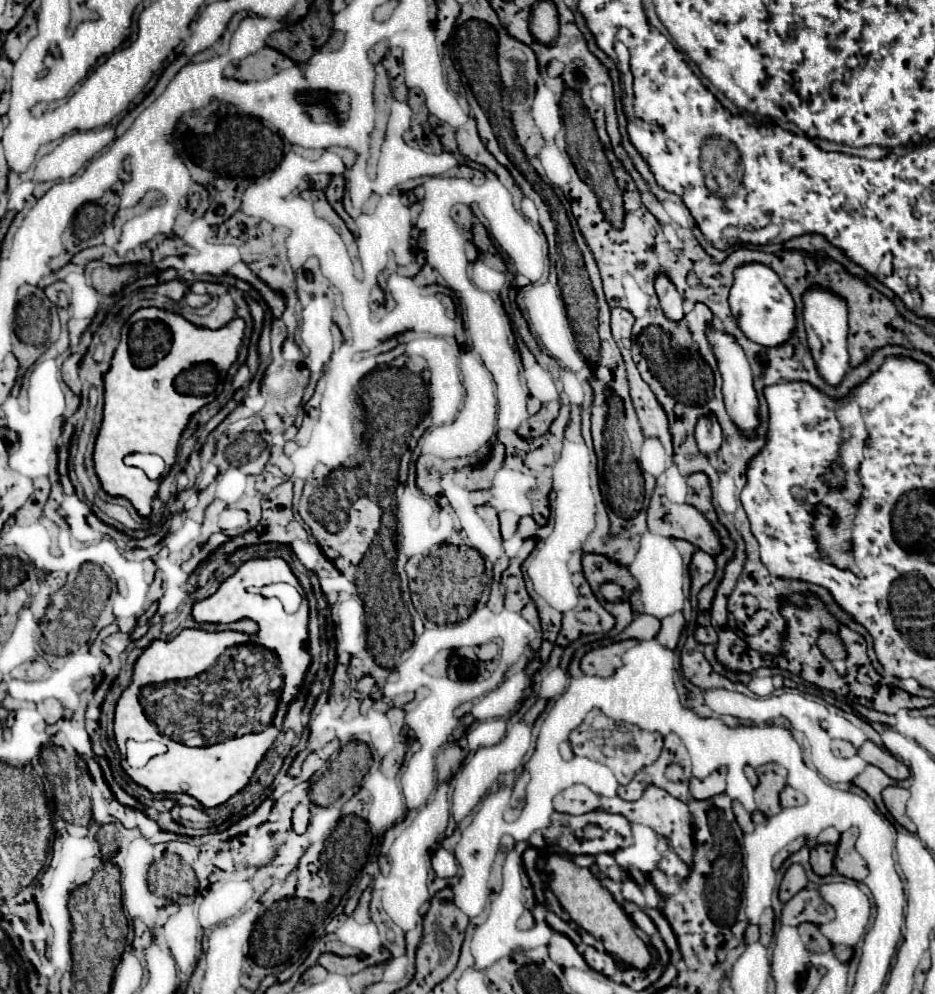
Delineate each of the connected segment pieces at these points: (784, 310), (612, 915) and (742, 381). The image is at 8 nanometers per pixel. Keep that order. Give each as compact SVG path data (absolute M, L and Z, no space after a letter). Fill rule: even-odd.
M749 262L741 264L733 272L733 286L729 292L729 304L733 314L737 314L737 322L745 336L757 344L763 346L779 346L787 342L795 328L795 304L785 288L785 284L779 280L779 276L765 264Z
M549 856L545 870L551 878L549 886L551 886L553 894L557 896L563 910L571 916L573 922L577 922L583 930L587 930L599 942L603 942L605 950L611 956L615 956L639 970L645 970L649 966L651 954L649 954L645 942L635 934L635 926L633 926L631 918L613 900L611 892L589 872L589 868L579 868L577 864L573 864L571 860L565 860L561 856Z
M711 324L707 328L707 340L709 340L709 346L711 346L713 354L715 354L719 374L723 378L723 400L725 400L727 414L733 418L733 422L747 436L753 436L755 428L759 426L759 416L757 416L757 394L755 394L755 388L753 388L753 378L751 378L751 368L749 368L747 356L743 352L743 348L737 344L735 336L715 328L715 324Z

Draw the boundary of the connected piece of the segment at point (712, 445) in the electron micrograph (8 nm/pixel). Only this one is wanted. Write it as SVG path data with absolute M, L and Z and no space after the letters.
M701 416L697 426L695 426L695 440L697 446L703 454L711 454L717 452L717 448L721 446L721 426L715 420L715 416Z

